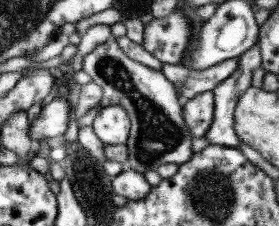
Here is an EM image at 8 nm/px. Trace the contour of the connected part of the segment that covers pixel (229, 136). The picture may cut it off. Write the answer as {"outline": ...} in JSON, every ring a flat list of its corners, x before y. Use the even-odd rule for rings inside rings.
{"outline":[[256,42,238,58,236,70,212,90,214,114,212,114,210,128,204,136,208,144,240,148,240,140,234,132,234,110,236,110,236,102,240,100,240,96,250,88,252,70,260,68,260,64,262,64,260,42]]}

